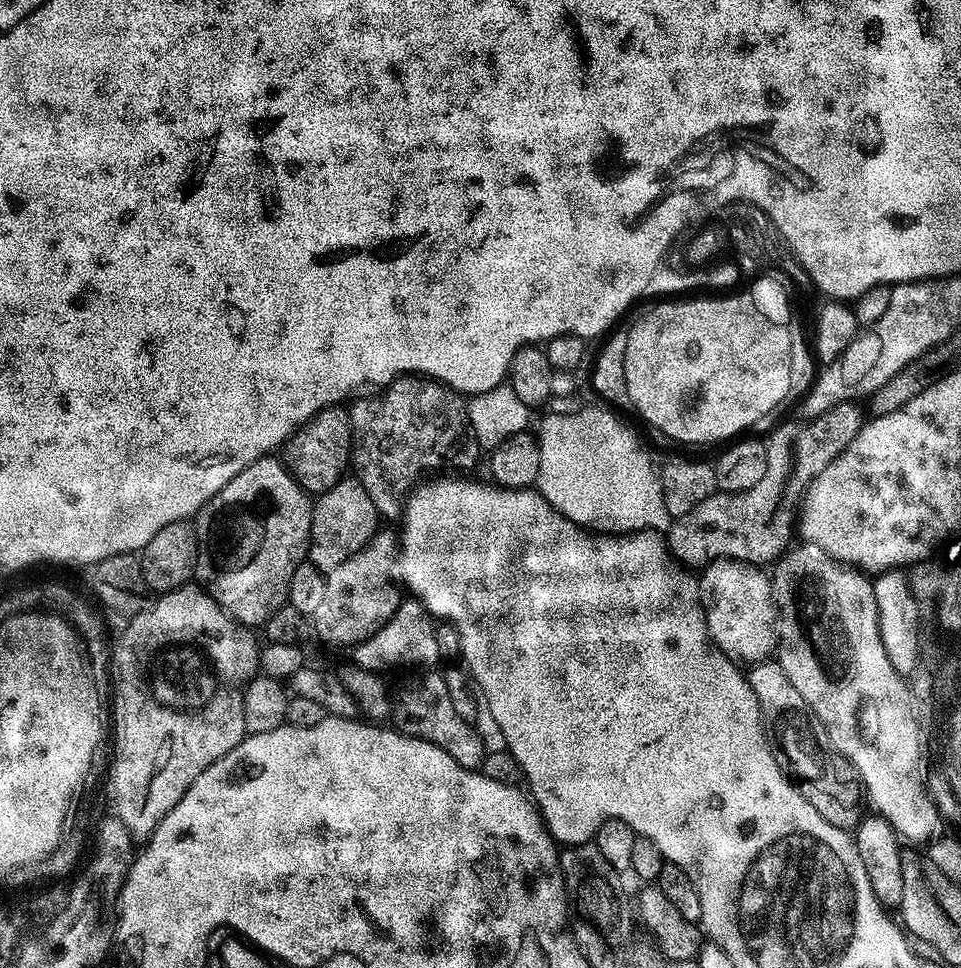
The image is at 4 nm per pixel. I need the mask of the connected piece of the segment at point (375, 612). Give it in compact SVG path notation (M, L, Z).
M377 530L361 548L326 573L326 594L310 618L317 637L348 650L366 642L395 614L402 601L393 568L397 540L395 531Z

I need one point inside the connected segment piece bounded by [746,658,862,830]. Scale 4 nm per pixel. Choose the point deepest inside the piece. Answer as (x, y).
(799, 740)

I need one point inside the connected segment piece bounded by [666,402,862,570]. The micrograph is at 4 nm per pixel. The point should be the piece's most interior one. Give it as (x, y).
(756, 525)

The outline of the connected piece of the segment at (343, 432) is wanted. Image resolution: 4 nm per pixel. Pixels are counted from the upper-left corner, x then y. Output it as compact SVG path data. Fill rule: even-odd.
M344 406L324 407L300 424L284 441L282 463L305 492L319 494L333 488L339 480L345 479L352 455L349 413L349 409L344 409Z

